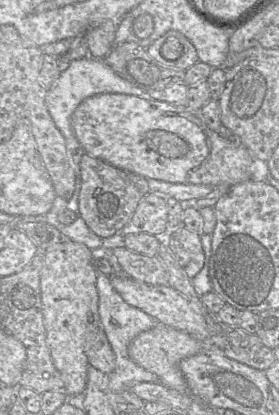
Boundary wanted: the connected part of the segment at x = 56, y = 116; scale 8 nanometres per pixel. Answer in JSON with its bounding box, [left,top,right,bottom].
[45,56,153,150]

